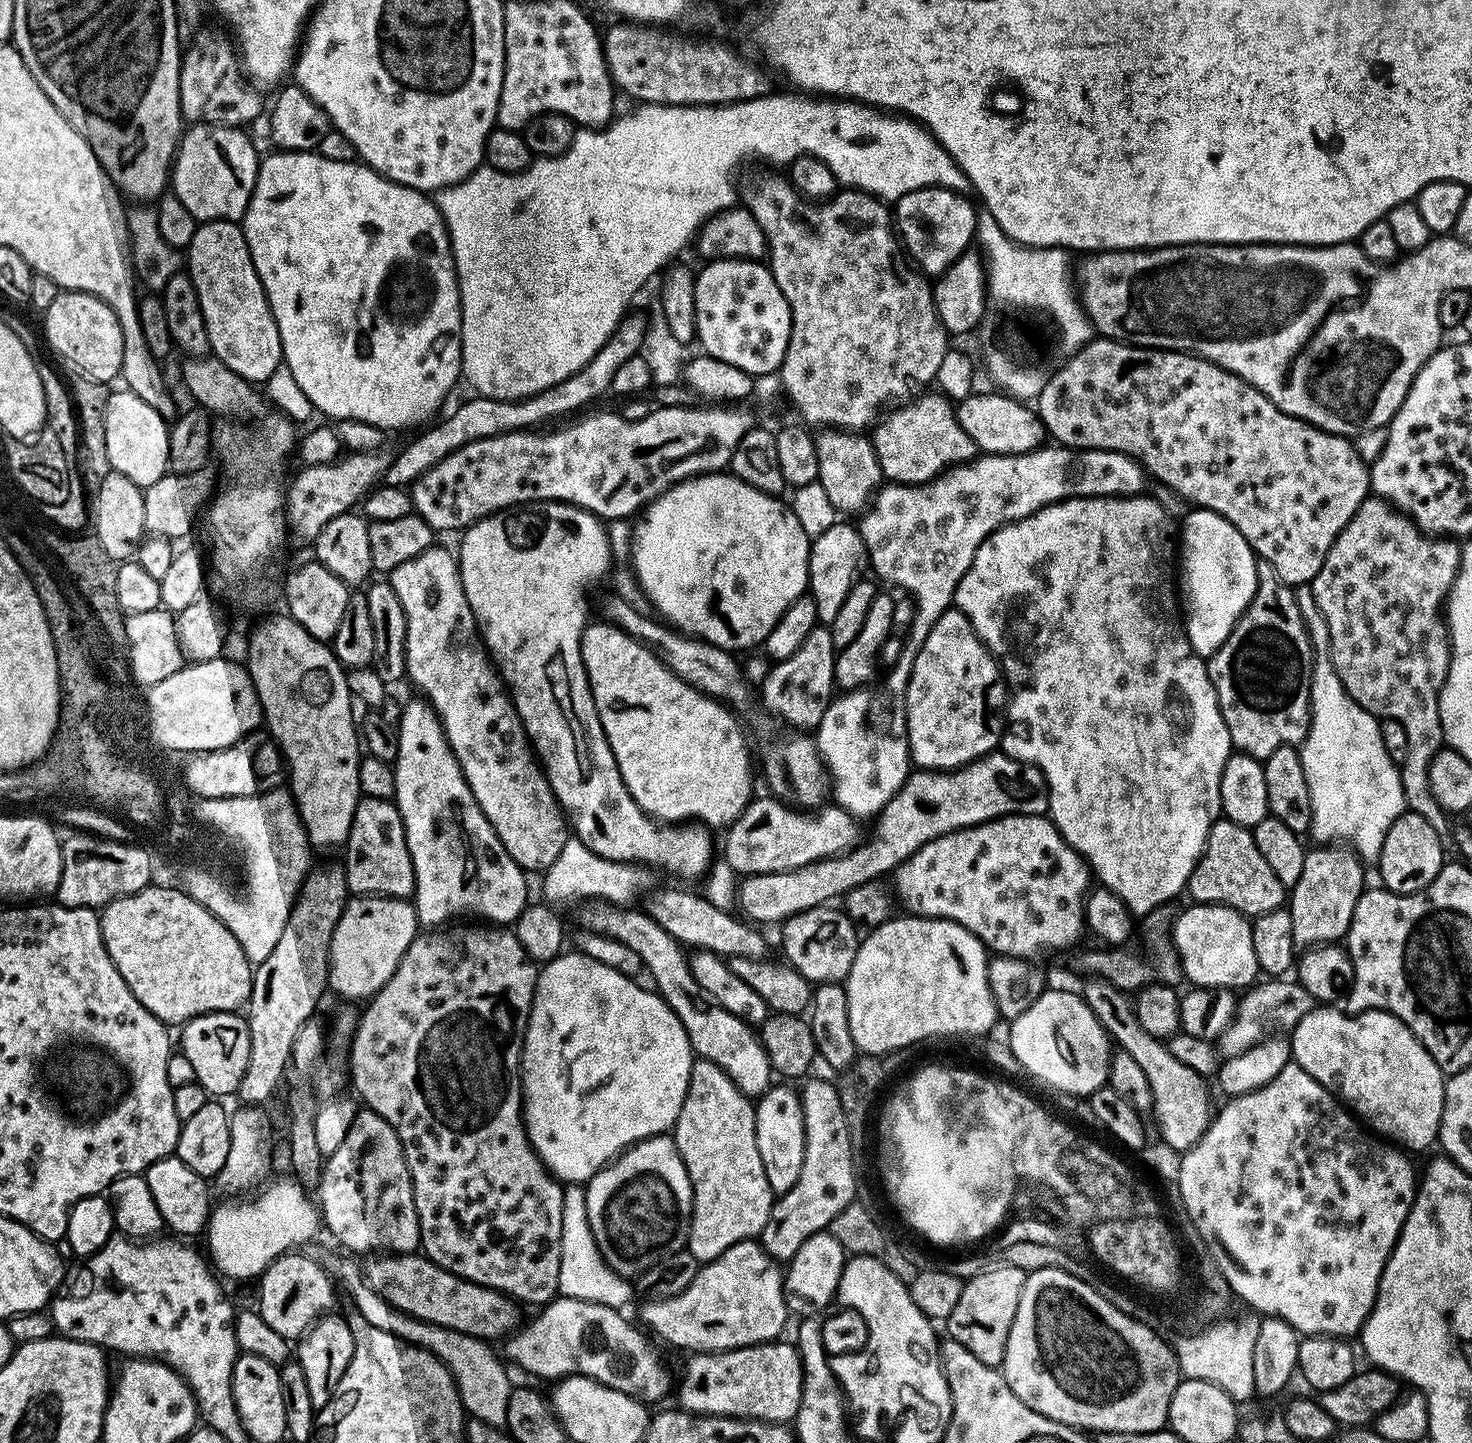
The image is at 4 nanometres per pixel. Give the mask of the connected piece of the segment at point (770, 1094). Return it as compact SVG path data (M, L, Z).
M772 1086L755 1101L754 1107L758 1154L762 1154L762 1166L766 1170L766 1178L770 1182L773 1193L789 1192L794 1182L798 1182L798 1174L802 1174L806 1146L800 1093L795 1087L792 1089Z

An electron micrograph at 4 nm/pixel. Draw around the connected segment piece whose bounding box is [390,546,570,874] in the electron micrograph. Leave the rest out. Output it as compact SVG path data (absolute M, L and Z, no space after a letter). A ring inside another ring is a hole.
M433 546L422 550L418 558L394 566L390 582L402 610L406 614L406 673L407 679L417 688L419 695L431 704L436 717L444 728L453 754L462 766L462 774L482 810L490 822L496 837L506 846L510 858L529 873L543 873L562 854L562 846L570 839L566 817L548 785L548 778L529 741L528 735L512 705L512 697L496 671L480 638L480 629L466 602L464 587L460 581L460 565L457 557L444 548Z

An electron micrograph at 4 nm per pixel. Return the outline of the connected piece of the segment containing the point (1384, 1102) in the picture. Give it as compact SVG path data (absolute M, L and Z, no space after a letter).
M1316 1006L1313 1007L1310 1014L1306 1014L1306 1018L1302 1018L1302 1022L1298 1024L1296 1029L1292 1030L1290 1043L1292 1045L1292 1060L1294 1063L1298 1066L1302 1066L1302 1070L1306 1070L1306 1074L1313 1076L1322 1087L1328 1089L1333 1096L1343 1101L1353 1113L1359 1114L1365 1121L1368 1119L1369 1122L1372 1123L1370 1128L1373 1133L1387 1138L1393 1145L1399 1146L1404 1150L1409 1150L1408 1148L1428 1148L1432 1143L1433 1145L1437 1143L1440 1119L1442 1118L1444 1108L1444 1083L1446 1081L1446 1073L1440 1069L1438 1062L1434 1062L1432 1055L1424 1049L1424 1045L1420 1043L1420 1039L1418 1039L1397 1016L1392 1016L1389 1012L1374 1011L1349 1014L1344 1010L1339 1012L1336 1006Z

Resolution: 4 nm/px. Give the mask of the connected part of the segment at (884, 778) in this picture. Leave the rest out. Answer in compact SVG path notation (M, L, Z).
M1041 446L1033 452L1009 456L980 454L974 460L946 469L927 484L885 483L874 497L874 506L859 517L858 529L868 552L867 563L872 564L873 570L882 579L909 592L905 593L914 601L916 613L912 628L903 639L904 646L902 654L898 654L898 662L887 669L888 677L880 685L853 688L840 694L844 696L837 695L826 714L822 714L820 725L814 729L816 751L820 754L823 767L828 769L831 799L836 799L833 800L835 807L846 810L857 821L864 822L867 816L879 816L886 802L890 802L890 798L894 798L906 782L910 771L910 753L904 717L904 692L914 670L914 658L918 658L918 650L922 650L922 642L926 642L926 634L930 634L934 622L938 622L941 614L953 607L958 582L962 574L966 574L970 562L974 562L978 546L982 546L985 538L991 532L997 532L1003 524L1014 524L1060 500L1075 496L1139 496L1145 491L1143 466L1125 453L1101 448L1051 447Z

